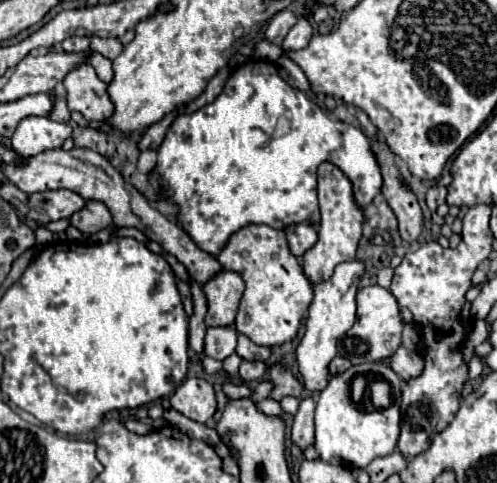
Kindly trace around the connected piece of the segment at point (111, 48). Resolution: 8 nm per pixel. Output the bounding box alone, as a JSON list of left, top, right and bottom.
[90,36,124,60]

